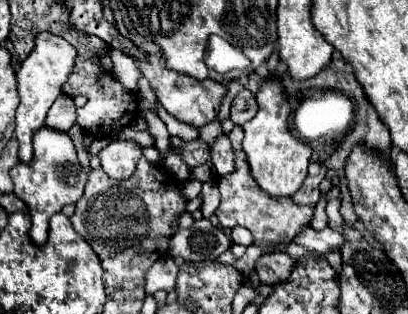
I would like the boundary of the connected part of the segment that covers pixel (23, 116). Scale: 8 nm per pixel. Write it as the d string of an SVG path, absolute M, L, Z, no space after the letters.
M38 33L32 53L22 61L16 73L18 97L20 97L20 105L16 109L16 139L20 143L18 157L22 163L32 161L32 135L44 125L46 111L56 101L56 97L62 93L60 89L72 71L74 57L76 57L76 49L66 39L54 33Z

